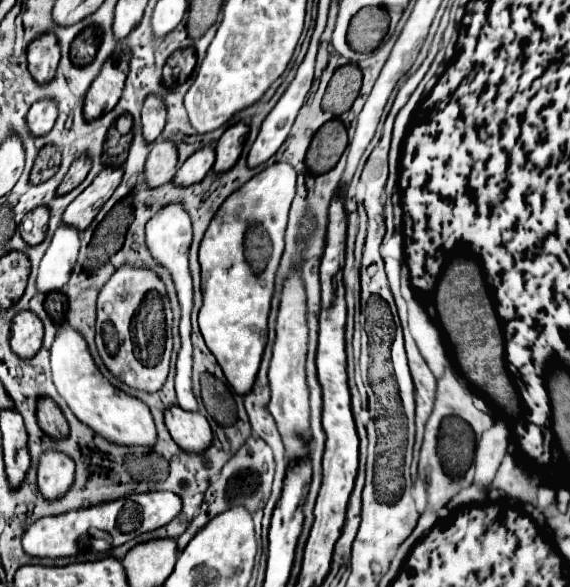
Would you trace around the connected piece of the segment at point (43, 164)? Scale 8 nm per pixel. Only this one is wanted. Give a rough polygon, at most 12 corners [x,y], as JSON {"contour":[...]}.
{"contour":[[45,145],[35,159],[31,183],[51,179],[61,165],[55,145]]}

